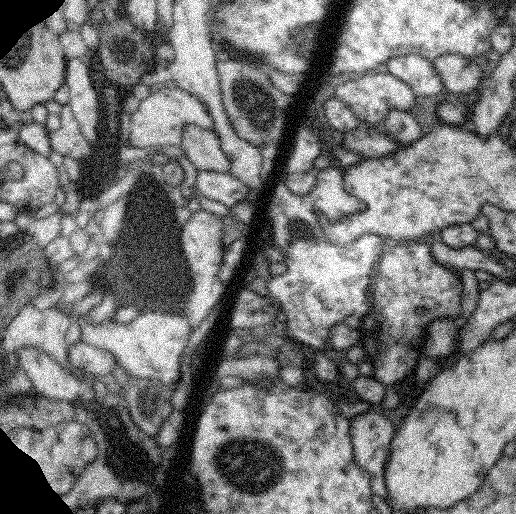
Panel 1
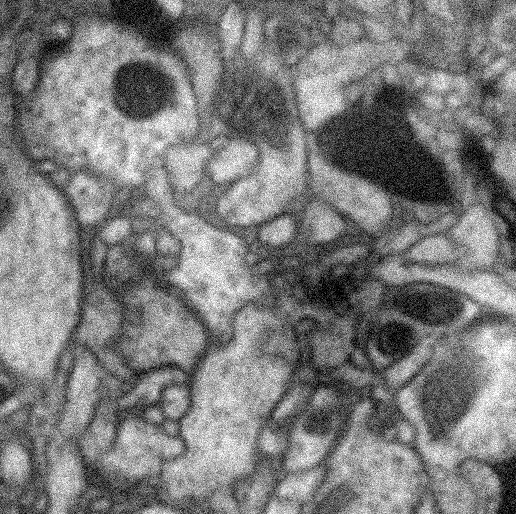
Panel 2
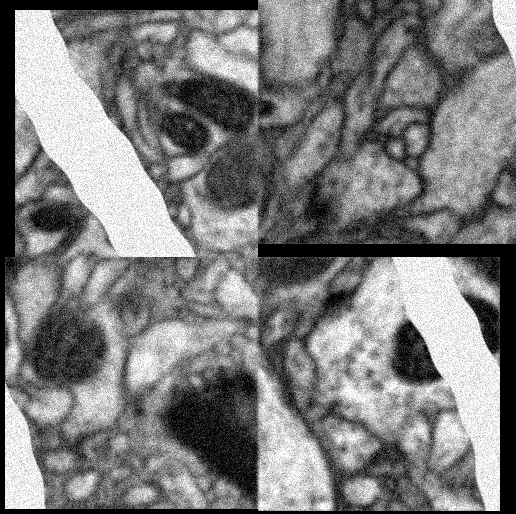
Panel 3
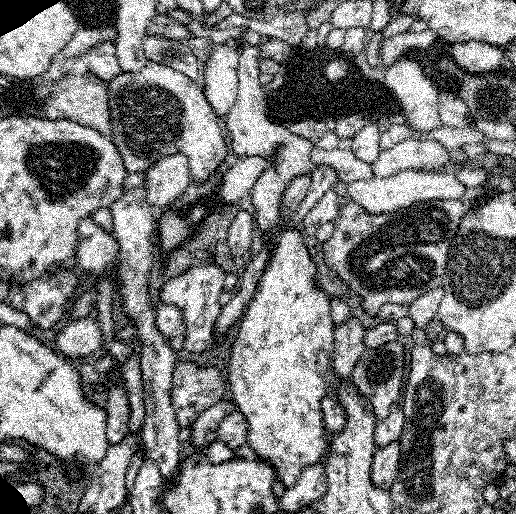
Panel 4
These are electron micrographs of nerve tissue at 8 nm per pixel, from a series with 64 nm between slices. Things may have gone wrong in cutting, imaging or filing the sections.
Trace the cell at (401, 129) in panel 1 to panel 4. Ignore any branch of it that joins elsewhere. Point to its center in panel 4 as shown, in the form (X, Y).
(336, 420)

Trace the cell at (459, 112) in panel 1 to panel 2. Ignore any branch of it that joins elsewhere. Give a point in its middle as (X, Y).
(253, 496)

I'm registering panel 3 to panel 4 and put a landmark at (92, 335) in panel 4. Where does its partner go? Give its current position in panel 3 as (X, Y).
(369, 495)

